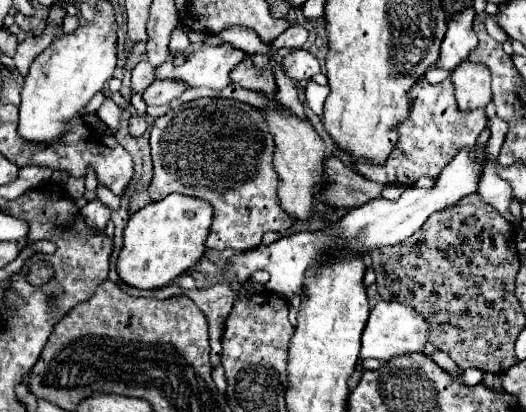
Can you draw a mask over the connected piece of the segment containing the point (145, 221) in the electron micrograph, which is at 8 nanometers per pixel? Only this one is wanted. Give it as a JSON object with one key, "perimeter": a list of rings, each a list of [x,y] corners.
{"perimeter":[[[169,194],[161,202],[151,202],[145,208],[131,214],[123,230],[123,248],[117,258],[119,278],[133,288],[161,288],[187,272],[205,254],[205,238],[213,220],[213,208],[209,202]]]}

